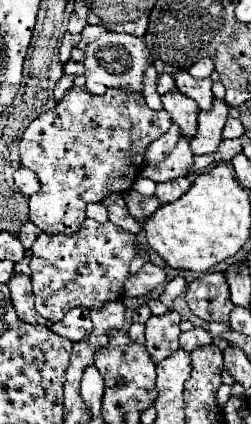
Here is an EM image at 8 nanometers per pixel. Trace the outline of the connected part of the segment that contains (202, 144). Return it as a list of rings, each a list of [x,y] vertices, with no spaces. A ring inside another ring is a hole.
[[[219,99],[213,101],[211,111],[199,113],[199,127],[191,141],[191,149],[195,155],[205,155],[205,153],[217,151],[227,115],[229,115],[229,105]]]

